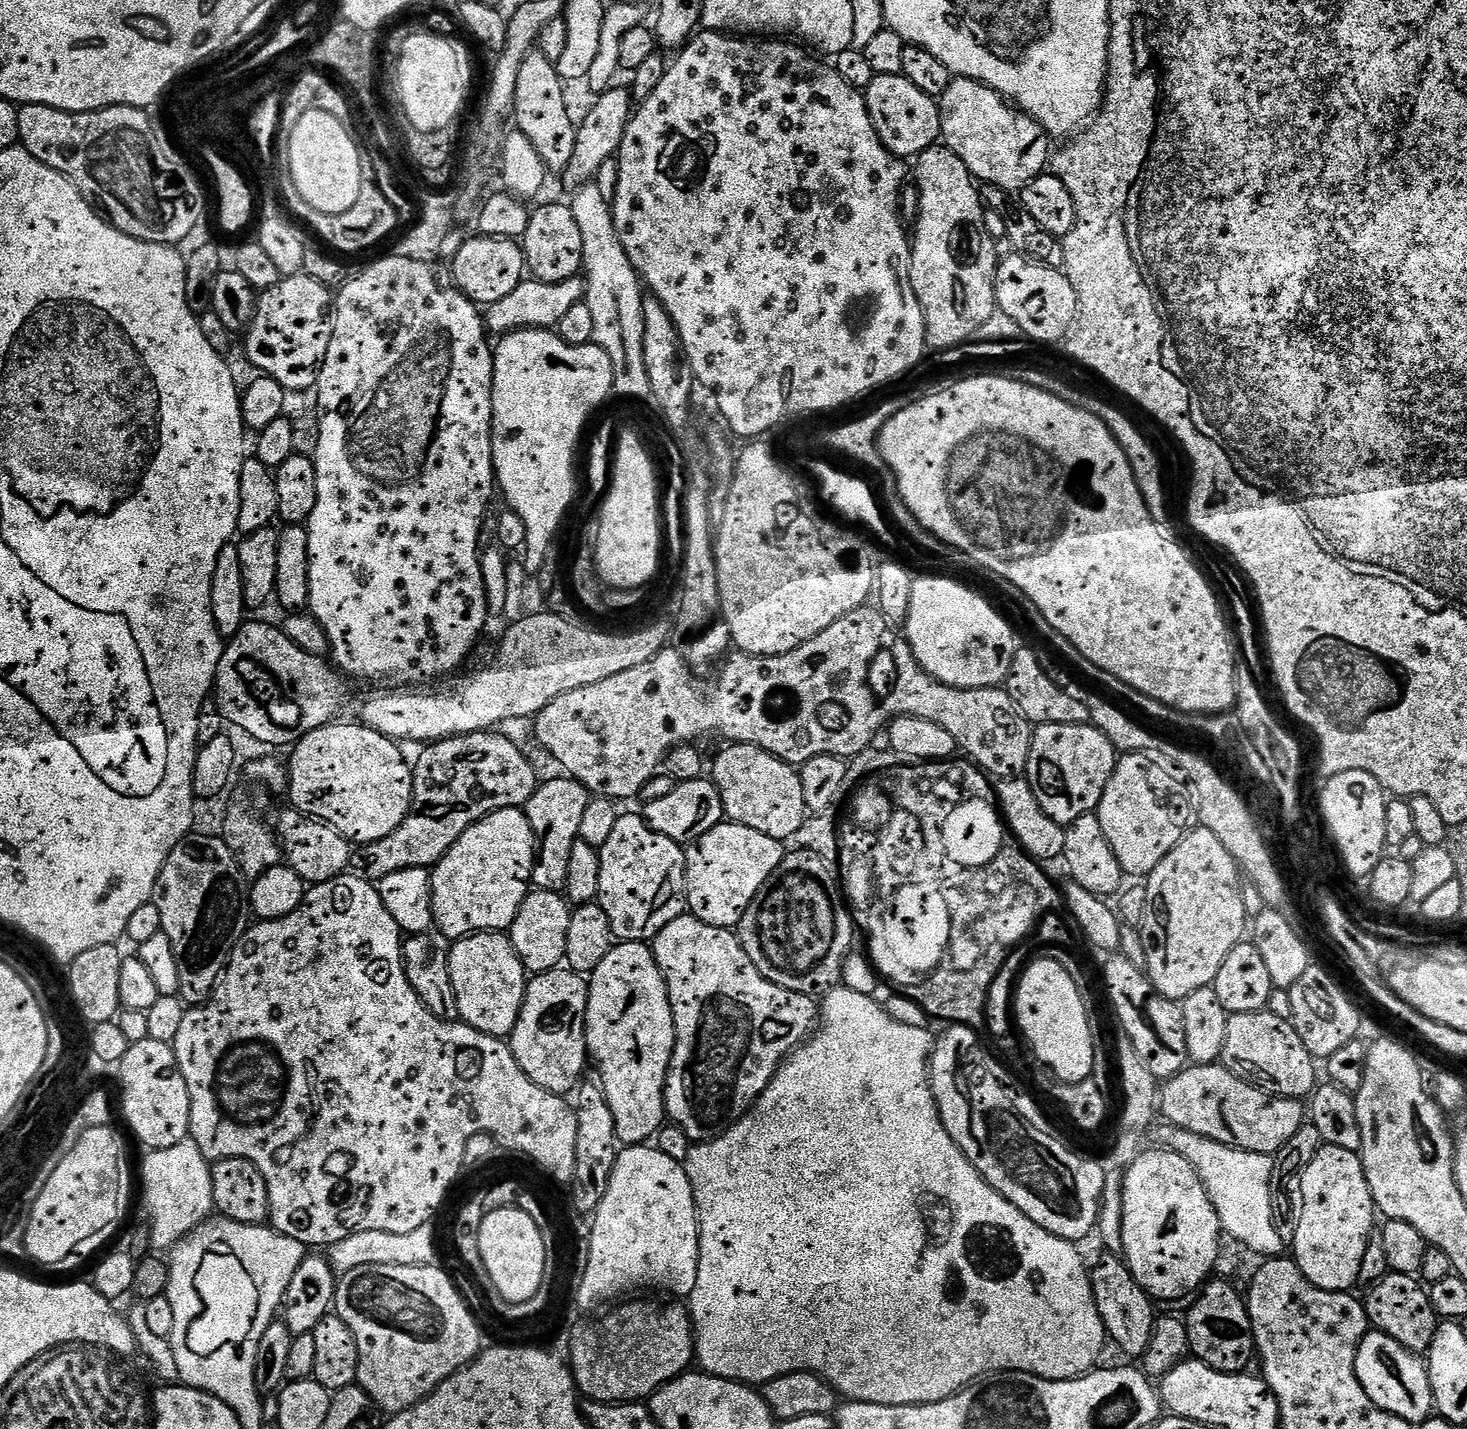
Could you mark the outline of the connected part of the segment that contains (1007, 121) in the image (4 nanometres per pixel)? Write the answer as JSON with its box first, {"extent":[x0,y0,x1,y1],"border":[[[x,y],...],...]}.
{"extent":[938,78,1050,194],"border":[[[954,78],[946,90],[946,94],[938,97],[940,105],[940,135],[943,143],[964,165],[972,171],[973,177],[984,184],[993,184],[1016,194],[1025,188],[1034,177],[1041,175],[1049,167],[1050,137],[1044,127],[1033,116],[1021,112],[1015,104],[1004,99],[992,88],[987,88],[976,80]]]}

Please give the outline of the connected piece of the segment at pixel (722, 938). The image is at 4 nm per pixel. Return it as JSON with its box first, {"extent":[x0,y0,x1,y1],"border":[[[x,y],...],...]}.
{"extent":[650,914,817,1142],"border":[[[691,914],[674,918],[674,922],[666,925],[651,940],[650,947],[656,959],[656,965],[660,967],[660,973],[666,982],[666,990],[670,998],[672,1017],[676,1027],[676,1045],[672,1051],[672,1061],[668,1067],[668,1076],[664,1080],[664,1111],[667,1119],[669,1121],[673,1120],[692,1139],[692,1142],[715,1140],[717,1136],[721,1136],[725,1130],[737,1124],[747,1114],[748,1109],[756,1103],[759,1096],[766,1090],[766,1086],[780,1069],[780,1065],[808,1039],[810,1033],[817,1027],[817,1001],[806,994],[798,994],[797,992],[786,990],[782,986],[774,986],[774,982],[762,978],[762,974],[756,969],[754,962],[750,962],[746,950],[742,950],[739,935],[735,931],[719,928],[718,926],[710,926]]]}

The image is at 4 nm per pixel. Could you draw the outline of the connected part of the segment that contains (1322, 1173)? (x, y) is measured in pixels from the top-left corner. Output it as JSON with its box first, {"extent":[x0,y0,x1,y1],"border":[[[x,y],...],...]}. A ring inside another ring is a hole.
{"extent":[1290,1144,1378,1292],"border":[[[1324,1144],[1314,1154],[1310,1166],[1306,1166],[1306,1170],[1300,1175],[1299,1192],[1300,1217],[1296,1220],[1296,1233],[1293,1234],[1292,1240],[1290,1236],[1290,1252],[1296,1265],[1308,1281],[1322,1290],[1352,1292],[1360,1284],[1362,1254],[1366,1254],[1368,1239],[1374,1231],[1372,1215],[1375,1217],[1378,1212],[1376,1204],[1372,1201],[1370,1186],[1366,1182],[1360,1153],[1342,1150],[1342,1146]]]}

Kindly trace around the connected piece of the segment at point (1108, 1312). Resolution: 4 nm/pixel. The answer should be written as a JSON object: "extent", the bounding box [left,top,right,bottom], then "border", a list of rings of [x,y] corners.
{"extent":[1090,1255,1158,1358],"border":[[[1105,1255],[1105,1260],[1100,1260],[1090,1268],[1090,1275],[1092,1277],[1092,1297],[1098,1306],[1098,1314],[1104,1323],[1104,1331],[1107,1339],[1112,1340],[1125,1352],[1128,1356],[1136,1356],[1136,1358],[1143,1357],[1144,1351],[1150,1346],[1150,1334],[1156,1325],[1156,1317],[1158,1315],[1157,1309],[1152,1309],[1154,1305],[1153,1297],[1149,1296],[1144,1288],[1132,1276],[1132,1272],[1128,1269],[1127,1263],[1123,1259],[1117,1258],[1115,1255]]]}

